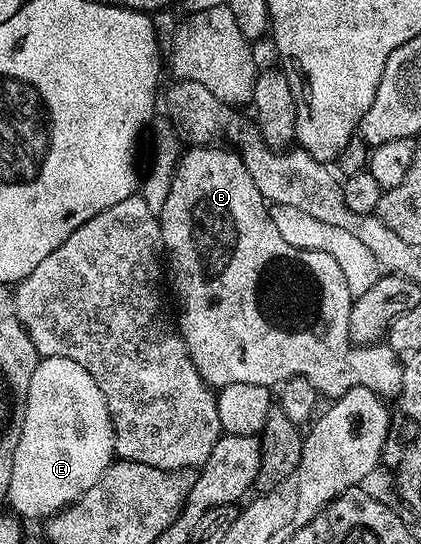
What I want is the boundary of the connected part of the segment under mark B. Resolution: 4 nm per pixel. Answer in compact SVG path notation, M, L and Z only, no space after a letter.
M191 146L188 149L188 152L186 149L180 155L179 163L175 166L173 182L169 186L169 198L165 198L165 206L161 206L157 215L165 260L169 265L171 288L175 291L176 298L179 299L177 327L189 350L189 358L193 362L193 366L197 366L204 382L213 390L233 386L233 382L253 382L257 386L271 388L294 376L306 376L309 382L313 382L315 391L319 393L320 397L326 398L328 401L336 400L351 388L368 388L384 398L398 397L403 377L403 360L400 353L395 352L386 342L356 344L351 339L349 314L353 298L349 294L349 282L345 282L345 273L341 271L341 266L337 266L337 262L333 262L333 258L329 258L329 254L289 246L289 242L285 242L285 238L281 238L281 233L273 223L270 207L264 200L261 190L257 190L253 178L249 178L249 170L245 170L245 162L239 157L238 152L227 146Z

